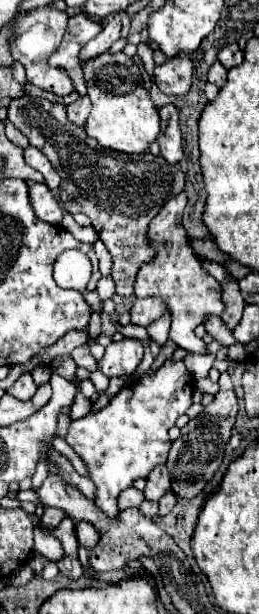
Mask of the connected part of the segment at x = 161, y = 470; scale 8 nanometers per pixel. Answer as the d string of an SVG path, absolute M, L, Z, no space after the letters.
M158 466L146 478L144 496L146 496L146 500L158 502L166 492L170 492L170 476L168 476L168 470L164 466Z

